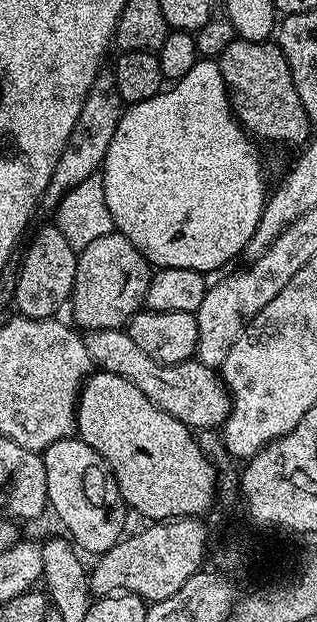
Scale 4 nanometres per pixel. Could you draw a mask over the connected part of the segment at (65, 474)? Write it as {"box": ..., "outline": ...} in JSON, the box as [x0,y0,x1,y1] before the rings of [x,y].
{"box":[41,437,128,553],"outline":[[[71,437],[48,445],[48,449],[41,452],[41,457],[48,481],[48,507],[58,514],[59,521],[66,526],[65,534],[83,552],[101,553],[112,549],[112,545],[123,538],[128,508],[120,501],[114,475],[100,453],[96,453],[96,449],[92,449],[83,439]]]}

